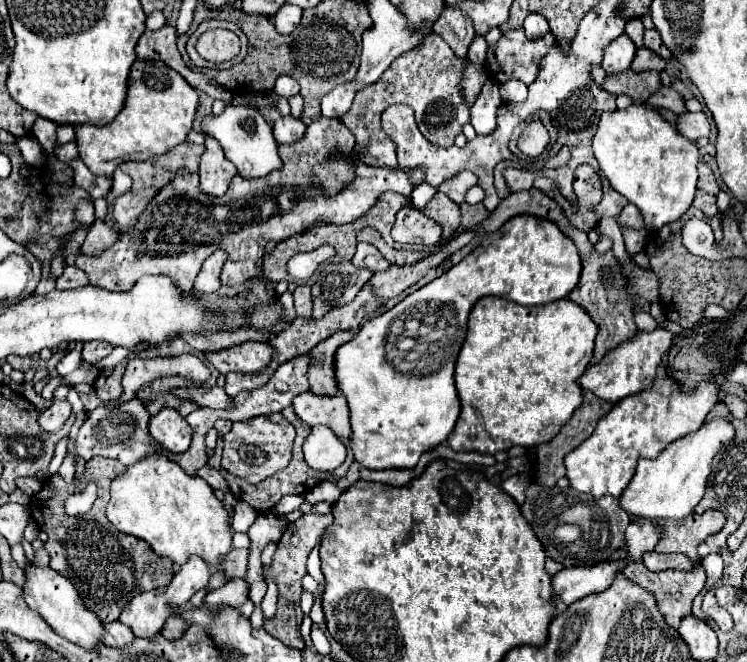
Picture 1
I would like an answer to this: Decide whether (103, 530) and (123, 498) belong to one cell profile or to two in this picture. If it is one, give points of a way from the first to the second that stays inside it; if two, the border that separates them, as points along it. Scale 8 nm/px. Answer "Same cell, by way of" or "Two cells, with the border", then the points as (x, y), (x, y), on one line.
Two cells, with the border (127, 468), (124, 474), (117, 476), (112, 481), (110, 487), (111, 497), (105, 514), (118, 531), (134, 535), (134, 537), (144, 541)

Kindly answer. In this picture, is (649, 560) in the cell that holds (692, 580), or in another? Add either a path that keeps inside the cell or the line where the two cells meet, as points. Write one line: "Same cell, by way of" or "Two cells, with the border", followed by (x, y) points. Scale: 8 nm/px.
Two cells, with the border (642, 562), (648, 569), (651, 569), (655, 572), (666, 569), (693, 571), (697, 567), (697, 564)

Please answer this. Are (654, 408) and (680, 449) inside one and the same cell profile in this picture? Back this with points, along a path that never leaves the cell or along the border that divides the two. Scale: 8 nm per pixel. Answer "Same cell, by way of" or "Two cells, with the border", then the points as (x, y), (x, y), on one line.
Two cells, with the border (634, 478), (638, 461), (641, 458), (655, 459), (676, 439), (697, 431), (702, 426), (702, 423), (705, 423), (705, 420), (707, 420)

